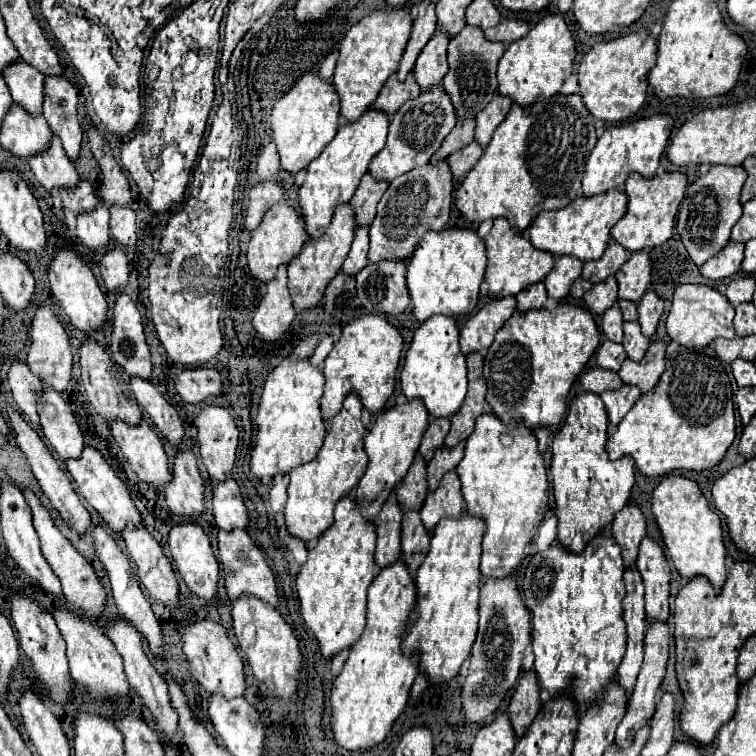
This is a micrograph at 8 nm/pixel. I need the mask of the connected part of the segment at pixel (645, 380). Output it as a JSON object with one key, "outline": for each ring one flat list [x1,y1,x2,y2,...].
{"outline":[[655,338,647,354,643,356,643,360,635,362,629,358,623,362,619,370,621,380,625,384,639,386,641,392,649,392,665,372,665,348,667,348,667,342,661,338]]}

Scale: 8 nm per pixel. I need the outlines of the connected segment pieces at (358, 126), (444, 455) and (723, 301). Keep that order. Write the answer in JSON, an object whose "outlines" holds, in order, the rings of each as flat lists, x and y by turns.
{"outlines":[[[369,108,355,122,347,122,339,128,337,136,323,148,323,152,307,166,307,178,299,188,299,212,305,218,307,232,311,238,317,238,327,230,335,208,343,202,349,202,353,192,359,186,361,174,367,172,371,158,385,146,389,126,389,114,383,110]],[[457,442,457,446,447,448,447,446,439,446,431,458,431,462,427,464,427,476,429,476,429,490,435,490,435,486,439,486,439,480,443,478,443,474,447,470,457,468,459,460,463,458,463,448,465,442]],[[679,284,667,316,667,334,687,348,703,348,715,338,735,338,733,304,707,284]]]}

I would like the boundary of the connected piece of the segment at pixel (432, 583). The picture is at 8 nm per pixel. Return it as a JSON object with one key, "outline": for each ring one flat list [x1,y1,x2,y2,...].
{"outline":[[461,512,457,518,439,520,431,534,429,554,417,570,417,608,409,618,403,648,405,652,421,652,419,668,433,684,451,680,471,654,471,646,475,642,483,532,485,520,469,512]]}

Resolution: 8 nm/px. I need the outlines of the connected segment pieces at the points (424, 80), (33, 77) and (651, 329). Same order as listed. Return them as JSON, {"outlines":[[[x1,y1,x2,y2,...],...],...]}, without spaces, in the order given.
{"outlines":[[[437,30,419,54,413,72,421,90,427,90,427,86,433,84,441,84,443,76,447,74,447,44,449,36]],[[19,60,7,74,3,74,13,100,33,116,43,114,45,102,45,88,43,88,43,74,39,74,33,66]],[[647,290,637,304,637,310,639,310,641,332,647,338,651,338,655,334,655,328,657,328,661,314,663,314,663,300,657,296,655,290]]]}

